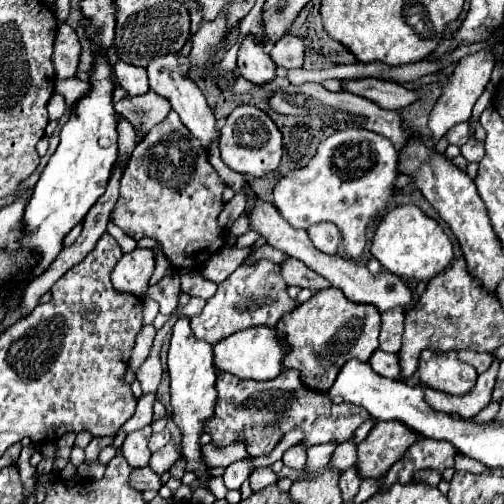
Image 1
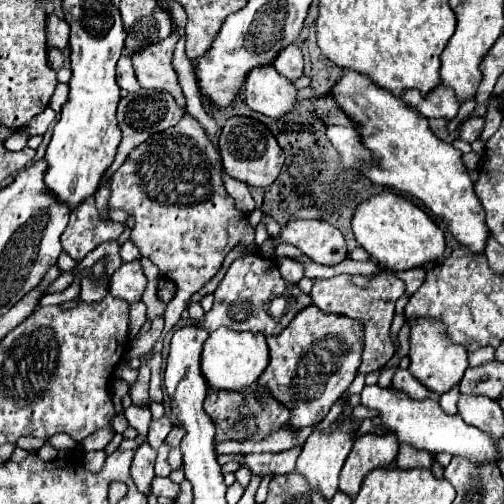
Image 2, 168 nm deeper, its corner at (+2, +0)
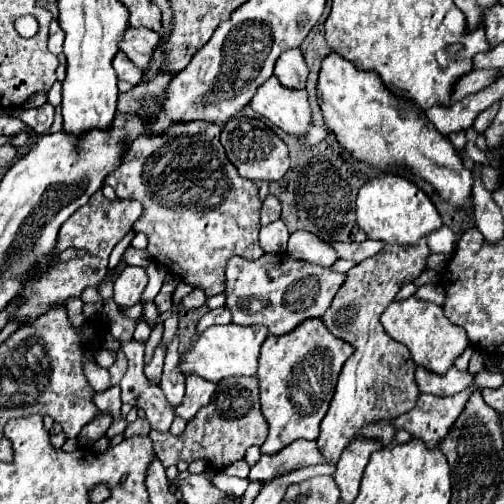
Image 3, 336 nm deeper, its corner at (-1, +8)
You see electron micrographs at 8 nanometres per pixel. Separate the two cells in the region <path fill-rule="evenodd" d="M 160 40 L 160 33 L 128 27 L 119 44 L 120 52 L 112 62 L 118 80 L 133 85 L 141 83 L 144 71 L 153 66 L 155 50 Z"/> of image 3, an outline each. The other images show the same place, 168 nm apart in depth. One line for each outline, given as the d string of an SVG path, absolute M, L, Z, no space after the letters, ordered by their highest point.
M128 27L119 44L120 51L127 54L129 60L140 71L148 71L153 66L155 50L160 40L160 33L149 29Z
M123 51L115 55L112 64L117 73L118 80L124 80L133 85L141 83L144 71L140 71L139 68L136 68L135 64L129 60L127 54L123 53Z

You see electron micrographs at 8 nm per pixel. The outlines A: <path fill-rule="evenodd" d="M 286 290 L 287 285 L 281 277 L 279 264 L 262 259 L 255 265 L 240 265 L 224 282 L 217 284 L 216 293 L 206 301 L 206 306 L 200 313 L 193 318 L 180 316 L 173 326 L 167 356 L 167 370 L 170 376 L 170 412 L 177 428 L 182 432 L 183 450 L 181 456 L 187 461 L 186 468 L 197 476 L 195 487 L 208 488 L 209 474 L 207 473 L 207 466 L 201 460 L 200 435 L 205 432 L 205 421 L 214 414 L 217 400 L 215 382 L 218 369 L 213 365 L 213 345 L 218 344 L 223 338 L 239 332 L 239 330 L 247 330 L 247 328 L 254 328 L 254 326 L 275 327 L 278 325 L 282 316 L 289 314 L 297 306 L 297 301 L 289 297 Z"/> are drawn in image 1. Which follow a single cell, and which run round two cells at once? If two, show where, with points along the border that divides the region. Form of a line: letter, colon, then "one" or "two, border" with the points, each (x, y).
A: two, border (190, 318), (189, 324), (193, 334), (212, 345)

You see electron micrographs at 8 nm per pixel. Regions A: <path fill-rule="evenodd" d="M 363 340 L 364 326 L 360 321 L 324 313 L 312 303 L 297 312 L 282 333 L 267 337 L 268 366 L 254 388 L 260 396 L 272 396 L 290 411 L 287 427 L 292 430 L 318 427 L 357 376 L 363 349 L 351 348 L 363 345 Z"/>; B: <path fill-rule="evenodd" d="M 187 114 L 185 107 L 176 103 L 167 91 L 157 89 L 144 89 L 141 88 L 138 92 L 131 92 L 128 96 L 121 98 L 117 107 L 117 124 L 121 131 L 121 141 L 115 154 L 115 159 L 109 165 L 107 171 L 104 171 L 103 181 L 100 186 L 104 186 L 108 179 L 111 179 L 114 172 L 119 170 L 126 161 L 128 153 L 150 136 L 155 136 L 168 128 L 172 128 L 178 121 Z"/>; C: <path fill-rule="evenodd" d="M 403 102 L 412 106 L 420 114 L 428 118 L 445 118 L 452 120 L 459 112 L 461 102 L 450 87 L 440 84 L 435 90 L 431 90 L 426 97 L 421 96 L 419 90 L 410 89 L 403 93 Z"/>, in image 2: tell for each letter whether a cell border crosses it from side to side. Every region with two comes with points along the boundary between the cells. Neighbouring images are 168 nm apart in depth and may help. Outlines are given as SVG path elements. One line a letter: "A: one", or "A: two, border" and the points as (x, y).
A: one
B: one
C: one

